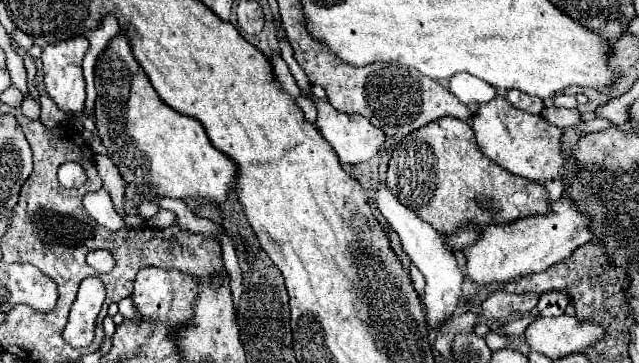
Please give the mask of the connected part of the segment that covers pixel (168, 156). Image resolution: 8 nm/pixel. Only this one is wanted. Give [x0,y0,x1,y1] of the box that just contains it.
[95,31,237,211]

